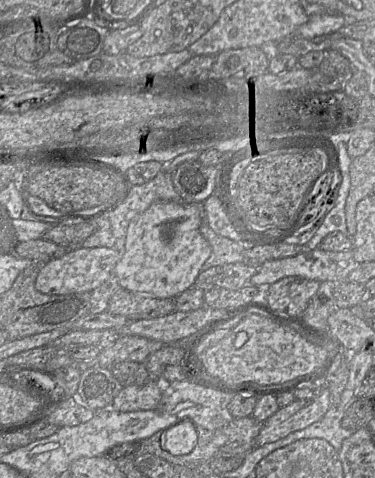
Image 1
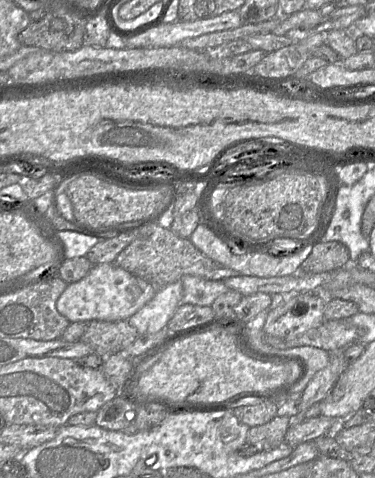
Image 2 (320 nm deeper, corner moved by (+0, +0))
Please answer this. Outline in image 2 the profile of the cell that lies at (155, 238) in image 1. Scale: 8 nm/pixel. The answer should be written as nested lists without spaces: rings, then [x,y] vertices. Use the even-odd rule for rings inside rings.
[[[181,280],[158,287],[154,297],[128,320],[138,335],[155,334],[167,327],[176,309],[181,305]]]

